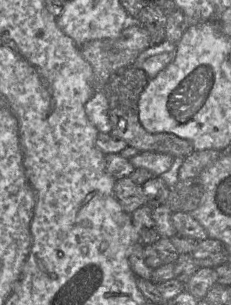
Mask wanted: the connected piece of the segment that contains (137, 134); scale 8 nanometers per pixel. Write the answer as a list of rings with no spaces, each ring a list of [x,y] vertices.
[[[131,66],[115,74],[106,84],[103,91],[108,99],[108,116],[111,122],[110,134],[125,141],[128,146],[136,148],[140,153],[165,153],[174,158],[185,159],[194,152],[192,143],[189,140],[170,133],[149,133],[140,123],[138,103],[140,95],[149,80],[142,68]]]

